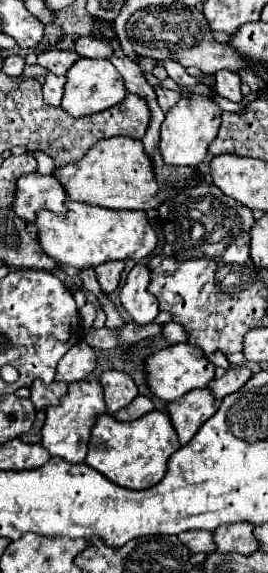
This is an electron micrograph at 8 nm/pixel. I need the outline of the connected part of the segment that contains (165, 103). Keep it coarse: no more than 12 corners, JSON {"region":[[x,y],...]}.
{"region":[[155,86],[163,112],[181,98],[179,92]]}

